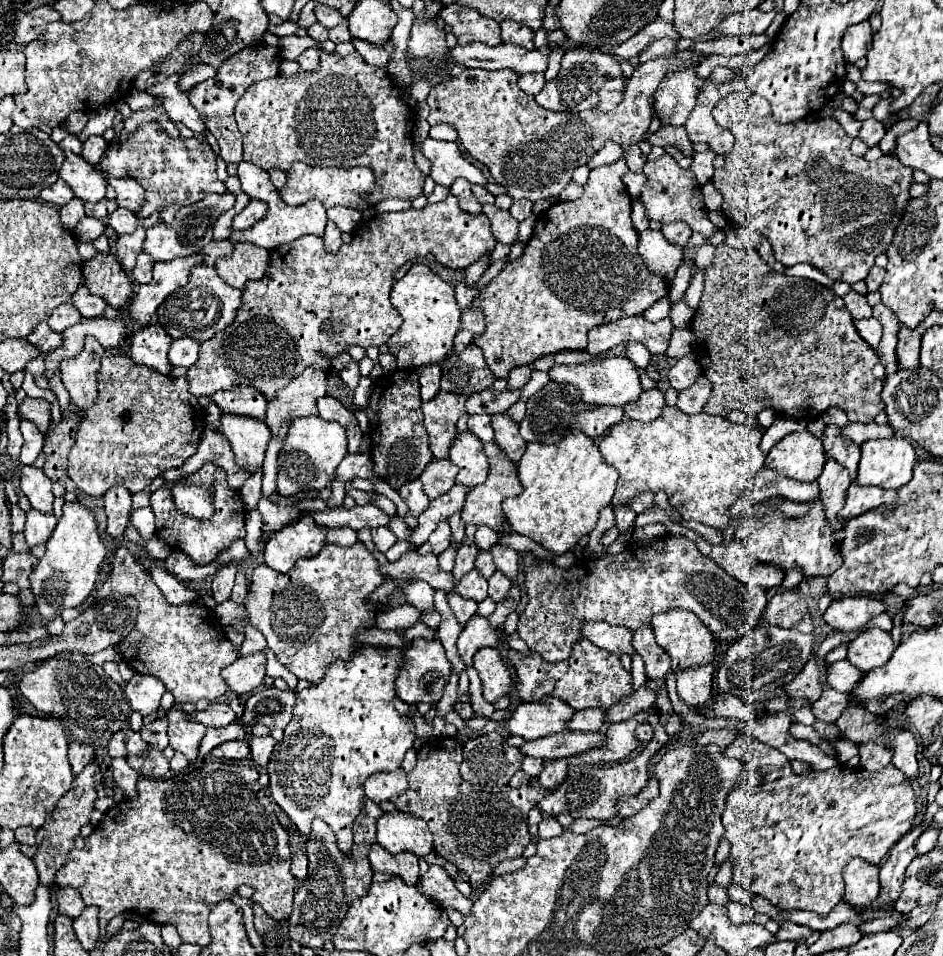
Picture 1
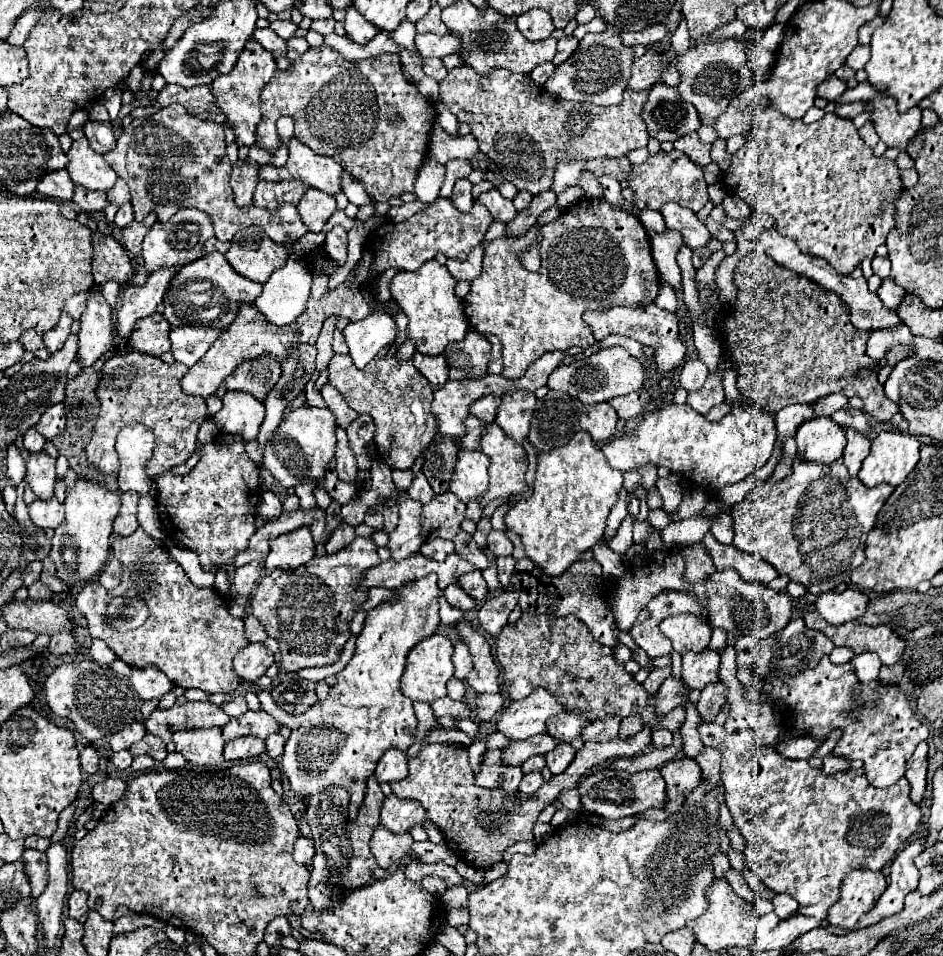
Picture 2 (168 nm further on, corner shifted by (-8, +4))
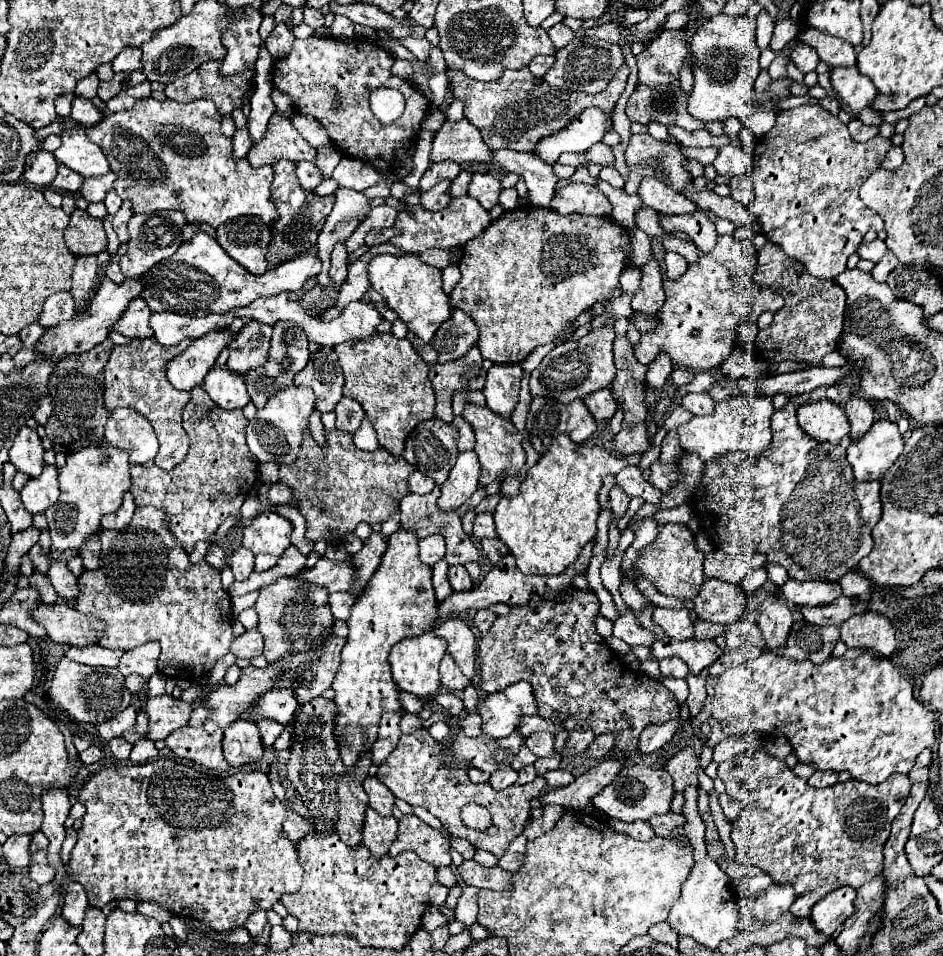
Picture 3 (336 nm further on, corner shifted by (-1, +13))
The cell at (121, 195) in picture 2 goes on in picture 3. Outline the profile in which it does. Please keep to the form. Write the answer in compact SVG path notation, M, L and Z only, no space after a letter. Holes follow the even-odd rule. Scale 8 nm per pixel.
M109 171L101 177L87 177L79 189L81 197L89 203L97 203L97 201L103 201L103 197L107 195L107 191L113 187L113 181L115 181L115 173Z

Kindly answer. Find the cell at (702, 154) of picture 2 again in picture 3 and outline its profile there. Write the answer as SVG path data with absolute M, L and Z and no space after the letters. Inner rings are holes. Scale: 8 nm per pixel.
M669 125L669 135L675 137L677 141L681 141L683 147L723 147L729 143L729 137L713 137L709 135L705 129L697 129L697 131L687 131L679 125Z

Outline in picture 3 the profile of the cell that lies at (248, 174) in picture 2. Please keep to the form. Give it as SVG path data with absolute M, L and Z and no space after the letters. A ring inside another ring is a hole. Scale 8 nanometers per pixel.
M247 127L237 129L235 135L233 135L233 157L235 157L235 159L243 159L243 157L247 155L251 143L253 143L253 139L251 139Z

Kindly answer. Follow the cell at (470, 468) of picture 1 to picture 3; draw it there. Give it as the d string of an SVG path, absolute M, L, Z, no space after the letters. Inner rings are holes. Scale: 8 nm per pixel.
M473 451L459 453L457 463L449 471L449 479L441 485L437 507L443 513L459 509L479 487L479 461Z

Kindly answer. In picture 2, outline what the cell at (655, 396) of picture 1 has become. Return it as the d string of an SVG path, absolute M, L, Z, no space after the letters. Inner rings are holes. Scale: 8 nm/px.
M642 388L642 390L636 390L632 394L626 394L626 396L618 396L618 398L612 398L610 404L612 408L618 412L618 416L622 420L628 420L628 418L636 418L642 414L642 410L650 404L652 400L652 394L648 388Z

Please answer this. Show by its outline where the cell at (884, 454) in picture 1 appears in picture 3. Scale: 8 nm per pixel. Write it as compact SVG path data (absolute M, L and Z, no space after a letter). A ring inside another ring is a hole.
M879 419L863 437L849 443L845 459L853 467L857 481L873 481L891 469L901 451L903 437L899 435L897 423Z

